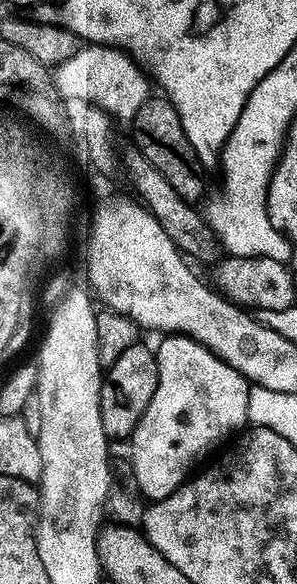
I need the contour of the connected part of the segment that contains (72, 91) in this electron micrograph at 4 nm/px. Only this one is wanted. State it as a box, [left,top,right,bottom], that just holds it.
[55,43,149,121]

